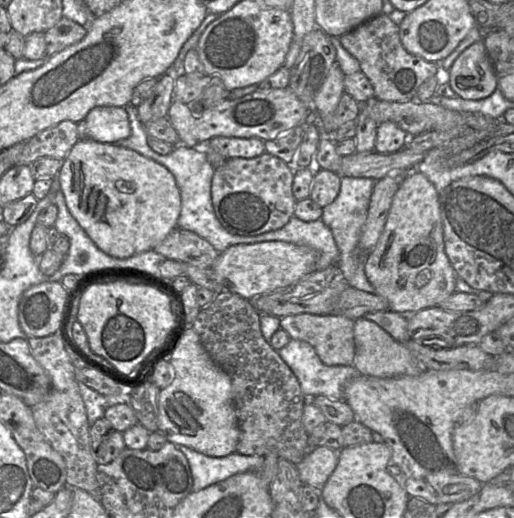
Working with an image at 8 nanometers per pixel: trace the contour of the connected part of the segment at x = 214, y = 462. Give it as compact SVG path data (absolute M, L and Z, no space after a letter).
M176 444L176 447L188 460L192 474L192 492L198 492L238 473L258 472L264 465L264 456L247 456L234 452L225 457L211 457L185 445Z

